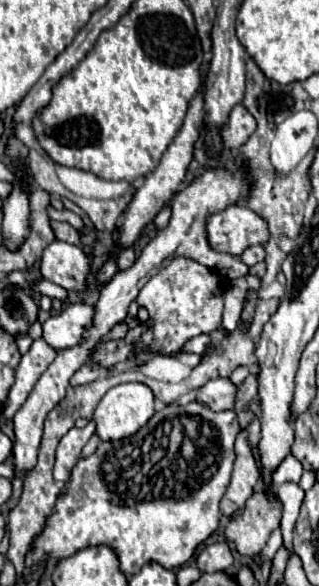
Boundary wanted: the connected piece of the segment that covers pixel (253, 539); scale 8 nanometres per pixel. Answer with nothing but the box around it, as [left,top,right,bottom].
[225,491,283,557]

